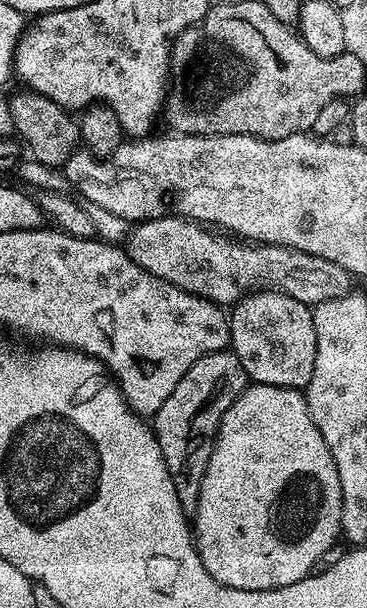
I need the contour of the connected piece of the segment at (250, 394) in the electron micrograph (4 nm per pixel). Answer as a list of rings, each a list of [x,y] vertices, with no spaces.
[[[248,383],[219,423],[219,430],[211,445],[211,456],[207,459],[206,468],[203,469],[199,501],[193,513],[193,539],[205,570],[209,570],[211,577],[221,586],[237,590],[277,590],[293,586],[293,582],[301,582],[305,577],[312,575],[313,562],[317,562],[317,558],[321,558],[321,554],[325,554],[325,550],[329,550],[329,546],[333,546],[340,539],[342,526],[341,478],[337,474],[333,454],[329,454],[329,446],[325,446],[325,438],[321,438],[321,430],[317,430],[309,414],[306,395],[297,388]]]

